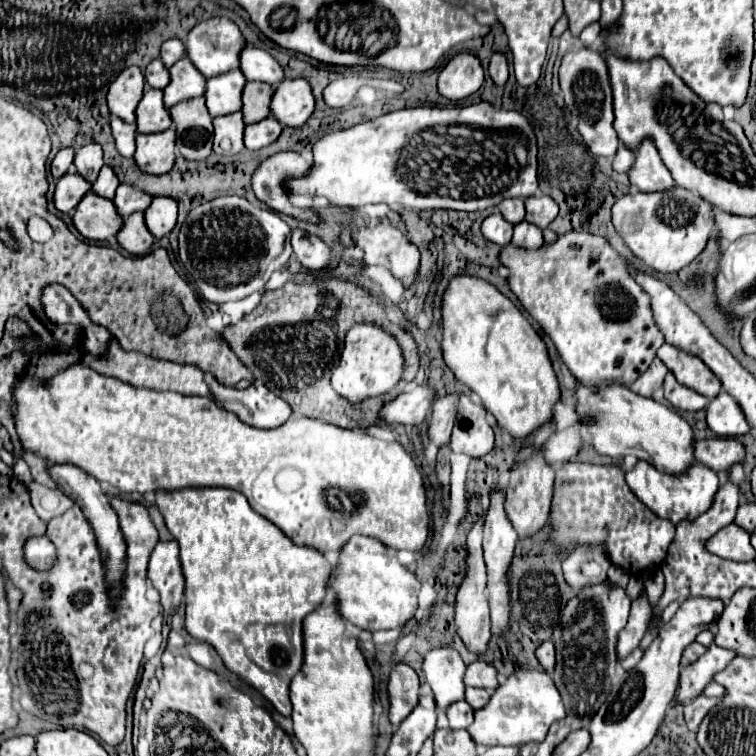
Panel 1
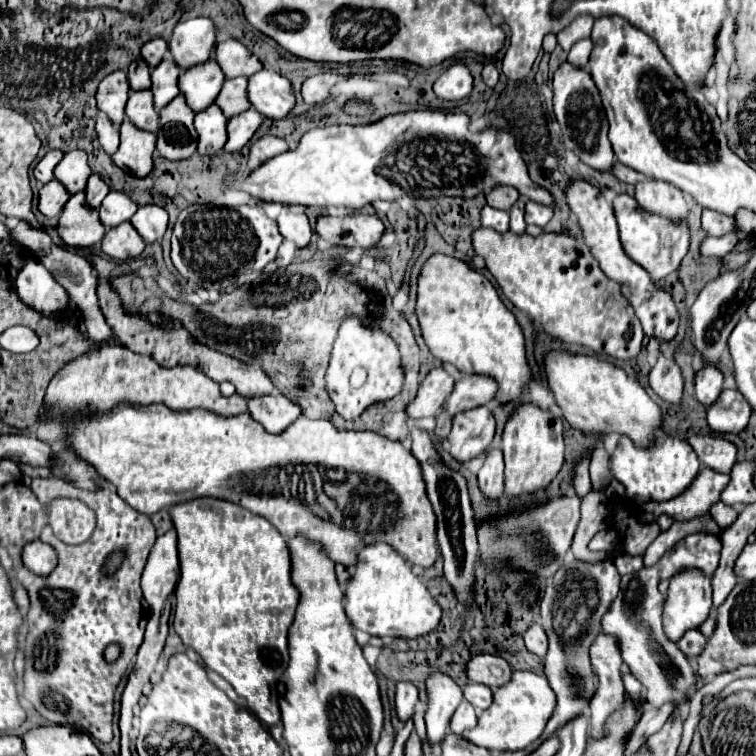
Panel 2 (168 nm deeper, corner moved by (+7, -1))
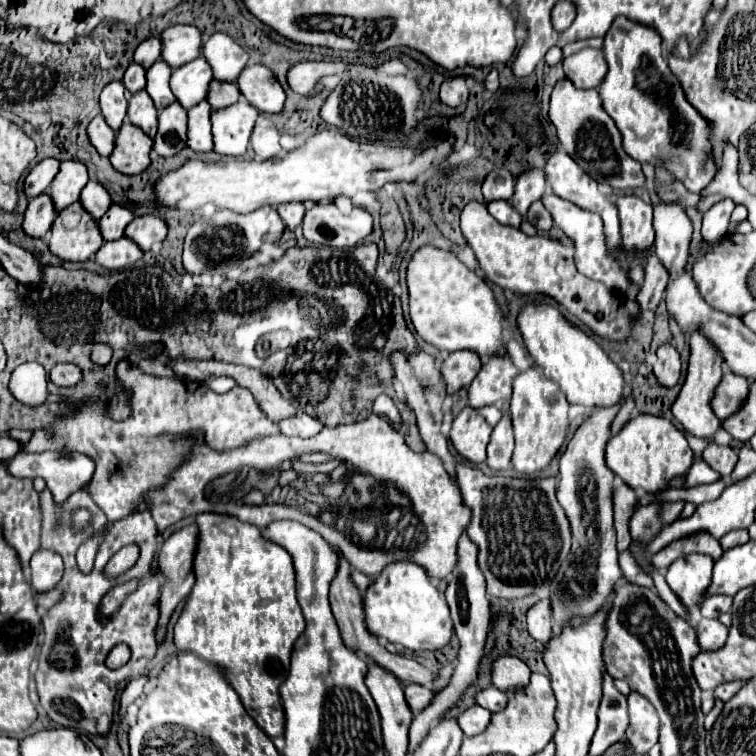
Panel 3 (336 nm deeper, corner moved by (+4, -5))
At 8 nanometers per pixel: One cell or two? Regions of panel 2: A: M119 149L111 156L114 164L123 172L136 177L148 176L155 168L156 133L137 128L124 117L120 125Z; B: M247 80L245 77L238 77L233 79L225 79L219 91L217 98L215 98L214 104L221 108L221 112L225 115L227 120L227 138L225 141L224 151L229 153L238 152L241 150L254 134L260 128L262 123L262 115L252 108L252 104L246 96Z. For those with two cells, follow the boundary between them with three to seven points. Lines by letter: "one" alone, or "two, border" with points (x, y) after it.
A: one
B: two, border (251, 107), (239, 113), (227, 118)

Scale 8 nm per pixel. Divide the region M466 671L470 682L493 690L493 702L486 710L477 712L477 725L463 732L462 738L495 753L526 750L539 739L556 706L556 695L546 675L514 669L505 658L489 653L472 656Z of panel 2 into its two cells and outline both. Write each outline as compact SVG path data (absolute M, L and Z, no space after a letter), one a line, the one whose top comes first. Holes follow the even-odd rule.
M480 653L470 658L466 671L470 682L484 684L494 690L509 683L514 668L501 656Z
M514 669L509 683L496 687L492 695L491 706L477 712L477 725L463 732L462 738L495 753L526 750L543 734L556 706L556 695L546 675L540 675L536 671Z

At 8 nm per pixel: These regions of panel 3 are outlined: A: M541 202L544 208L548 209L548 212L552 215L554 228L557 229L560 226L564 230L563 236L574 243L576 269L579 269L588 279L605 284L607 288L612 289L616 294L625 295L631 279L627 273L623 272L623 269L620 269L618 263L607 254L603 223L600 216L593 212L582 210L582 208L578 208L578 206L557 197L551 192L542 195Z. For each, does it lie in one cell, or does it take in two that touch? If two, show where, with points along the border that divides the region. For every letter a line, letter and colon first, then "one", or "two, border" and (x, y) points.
A: one

